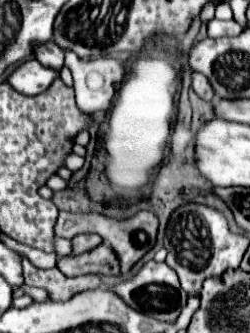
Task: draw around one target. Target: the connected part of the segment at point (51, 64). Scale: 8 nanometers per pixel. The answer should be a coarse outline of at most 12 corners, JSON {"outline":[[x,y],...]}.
{"outline":[[55,41],[37,43],[33,53],[41,65],[59,71],[63,49]]}

